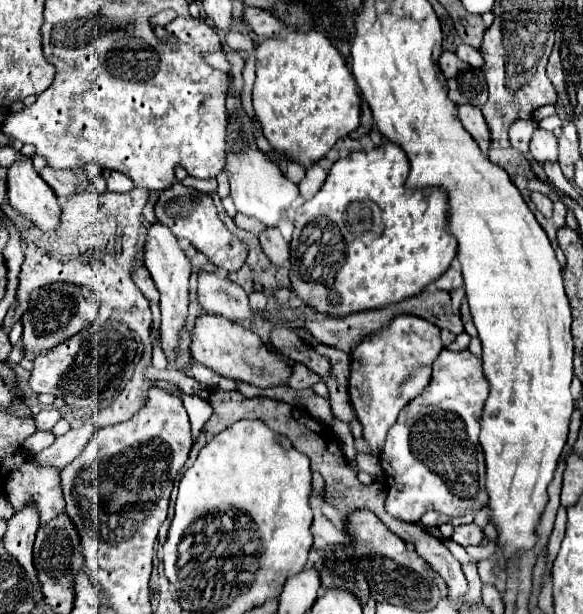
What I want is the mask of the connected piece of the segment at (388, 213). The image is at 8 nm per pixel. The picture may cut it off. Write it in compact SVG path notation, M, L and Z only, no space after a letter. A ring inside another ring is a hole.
M385 142L373 150L349 152L331 166L329 176L319 164L307 168L305 178L299 182L301 198L307 202L295 210L295 232L291 240L291 282L303 304L329 316L383 308L419 294L449 268L457 256L457 240L449 234L447 226L449 196L441 188L411 190L405 186L407 176L409 158L393 142Z

